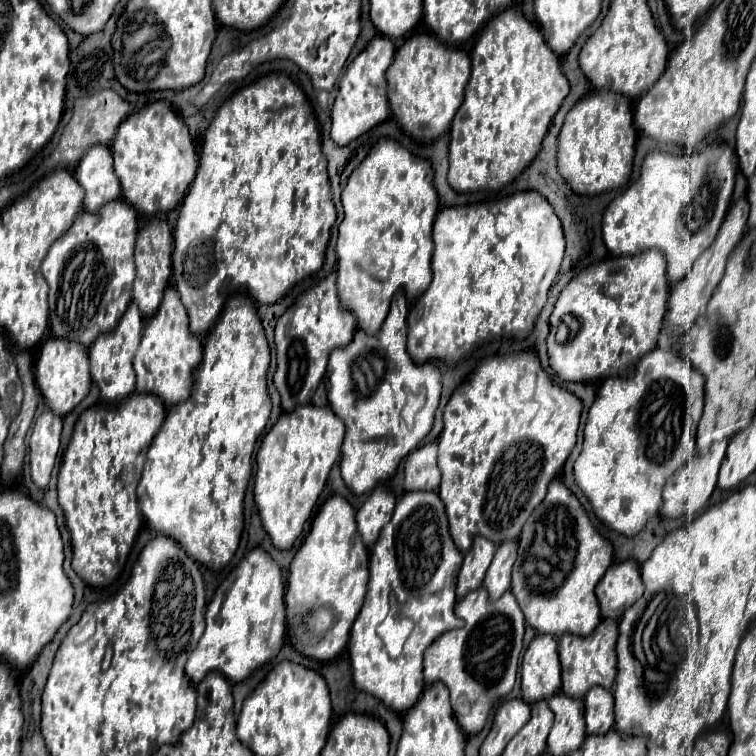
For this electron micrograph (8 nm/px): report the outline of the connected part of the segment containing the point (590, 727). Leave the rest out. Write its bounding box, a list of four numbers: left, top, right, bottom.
[584,686,614,734]

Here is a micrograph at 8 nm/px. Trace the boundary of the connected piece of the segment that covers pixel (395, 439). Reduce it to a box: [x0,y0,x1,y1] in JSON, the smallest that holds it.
[326,290,442,494]

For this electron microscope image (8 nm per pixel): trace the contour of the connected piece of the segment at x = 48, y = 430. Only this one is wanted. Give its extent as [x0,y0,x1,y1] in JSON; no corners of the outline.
[30,410,62,488]

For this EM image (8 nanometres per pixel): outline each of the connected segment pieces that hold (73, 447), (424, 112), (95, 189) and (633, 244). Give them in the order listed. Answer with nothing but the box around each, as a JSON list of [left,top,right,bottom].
[[58,394,166,586],[386,34,470,140],[76,146,120,212],[602,144,736,286]]

